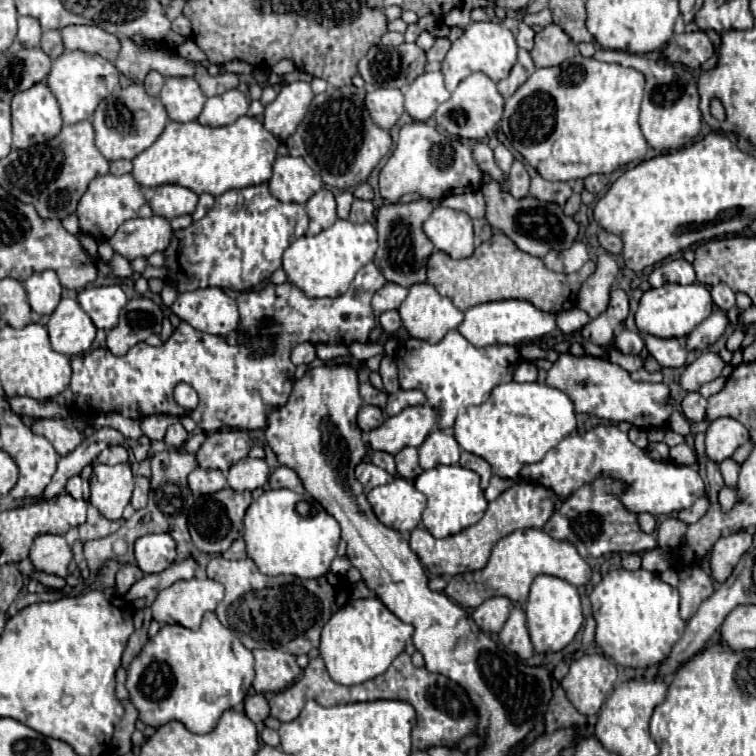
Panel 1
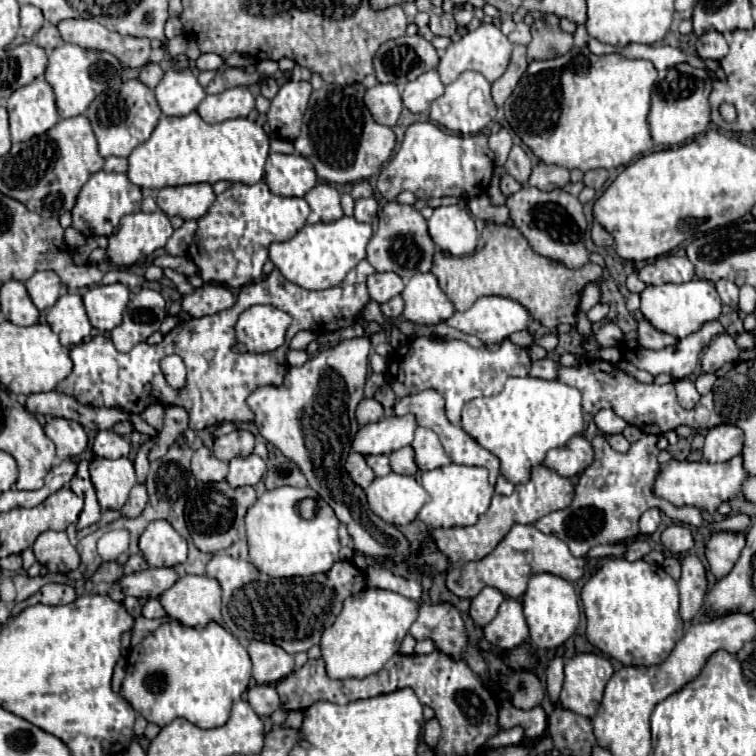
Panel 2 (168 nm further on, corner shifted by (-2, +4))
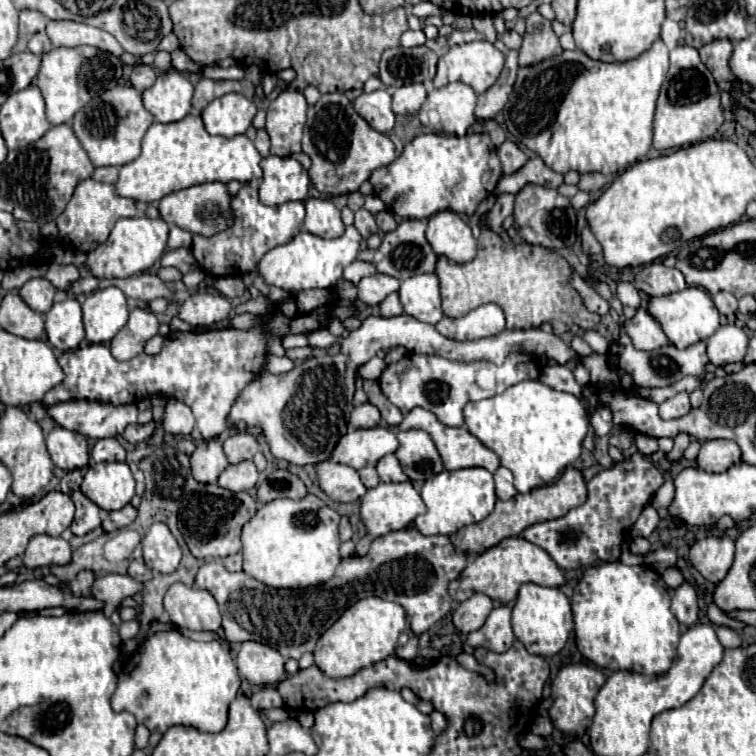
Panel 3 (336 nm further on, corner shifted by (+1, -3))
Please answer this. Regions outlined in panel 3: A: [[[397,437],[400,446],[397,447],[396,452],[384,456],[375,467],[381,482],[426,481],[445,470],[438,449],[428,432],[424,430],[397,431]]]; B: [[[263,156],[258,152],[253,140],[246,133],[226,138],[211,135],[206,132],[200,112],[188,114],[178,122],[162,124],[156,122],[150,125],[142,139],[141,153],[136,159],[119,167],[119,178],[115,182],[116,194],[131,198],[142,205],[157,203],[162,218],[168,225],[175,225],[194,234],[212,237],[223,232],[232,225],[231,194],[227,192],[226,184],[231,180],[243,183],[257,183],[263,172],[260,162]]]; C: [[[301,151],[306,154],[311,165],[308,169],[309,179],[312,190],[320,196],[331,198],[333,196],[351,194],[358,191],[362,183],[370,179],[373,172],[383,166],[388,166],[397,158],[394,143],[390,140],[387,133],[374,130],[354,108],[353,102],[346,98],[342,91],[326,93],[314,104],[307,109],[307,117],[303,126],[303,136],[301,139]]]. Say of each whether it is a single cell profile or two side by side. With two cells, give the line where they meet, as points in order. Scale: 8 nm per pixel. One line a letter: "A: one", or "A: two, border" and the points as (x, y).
A: two, border (395, 452), (397, 460), (409, 480)
B: two, border (225, 185), (219, 181), (198, 183), (172, 191), (156, 202)
C: one

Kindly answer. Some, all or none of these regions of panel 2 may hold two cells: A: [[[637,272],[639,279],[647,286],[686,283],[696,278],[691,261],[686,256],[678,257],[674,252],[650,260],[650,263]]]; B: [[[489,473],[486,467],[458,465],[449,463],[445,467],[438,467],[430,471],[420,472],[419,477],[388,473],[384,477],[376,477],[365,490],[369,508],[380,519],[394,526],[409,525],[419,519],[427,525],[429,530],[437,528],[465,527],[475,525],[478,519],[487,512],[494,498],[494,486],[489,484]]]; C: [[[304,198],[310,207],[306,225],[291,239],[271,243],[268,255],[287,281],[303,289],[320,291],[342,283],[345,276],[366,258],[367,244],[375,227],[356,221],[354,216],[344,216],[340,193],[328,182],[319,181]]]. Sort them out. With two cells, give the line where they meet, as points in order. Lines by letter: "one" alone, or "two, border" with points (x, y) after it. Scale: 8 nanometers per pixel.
A: one
B: two, border (419, 477), (419, 484), (427, 493), (428, 499), (418, 511), (417, 518)
C: two, border (344, 216), (332, 222), (306, 224)

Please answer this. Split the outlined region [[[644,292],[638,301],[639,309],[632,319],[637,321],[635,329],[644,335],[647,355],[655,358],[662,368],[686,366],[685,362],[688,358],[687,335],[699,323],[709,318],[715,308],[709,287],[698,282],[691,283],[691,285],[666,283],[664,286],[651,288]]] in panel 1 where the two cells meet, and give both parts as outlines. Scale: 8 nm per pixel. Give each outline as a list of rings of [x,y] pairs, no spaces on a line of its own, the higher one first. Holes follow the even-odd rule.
[[[698,282],[691,285],[666,283],[664,286],[644,292],[638,301],[639,309],[632,316],[632,319],[637,321],[635,329],[642,335],[653,335],[661,339],[687,338],[699,323],[709,318],[715,308],[709,287]]]
[[[644,335],[644,341],[647,355],[655,358],[662,368],[686,366],[688,348],[685,337],[661,339],[653,335]]]

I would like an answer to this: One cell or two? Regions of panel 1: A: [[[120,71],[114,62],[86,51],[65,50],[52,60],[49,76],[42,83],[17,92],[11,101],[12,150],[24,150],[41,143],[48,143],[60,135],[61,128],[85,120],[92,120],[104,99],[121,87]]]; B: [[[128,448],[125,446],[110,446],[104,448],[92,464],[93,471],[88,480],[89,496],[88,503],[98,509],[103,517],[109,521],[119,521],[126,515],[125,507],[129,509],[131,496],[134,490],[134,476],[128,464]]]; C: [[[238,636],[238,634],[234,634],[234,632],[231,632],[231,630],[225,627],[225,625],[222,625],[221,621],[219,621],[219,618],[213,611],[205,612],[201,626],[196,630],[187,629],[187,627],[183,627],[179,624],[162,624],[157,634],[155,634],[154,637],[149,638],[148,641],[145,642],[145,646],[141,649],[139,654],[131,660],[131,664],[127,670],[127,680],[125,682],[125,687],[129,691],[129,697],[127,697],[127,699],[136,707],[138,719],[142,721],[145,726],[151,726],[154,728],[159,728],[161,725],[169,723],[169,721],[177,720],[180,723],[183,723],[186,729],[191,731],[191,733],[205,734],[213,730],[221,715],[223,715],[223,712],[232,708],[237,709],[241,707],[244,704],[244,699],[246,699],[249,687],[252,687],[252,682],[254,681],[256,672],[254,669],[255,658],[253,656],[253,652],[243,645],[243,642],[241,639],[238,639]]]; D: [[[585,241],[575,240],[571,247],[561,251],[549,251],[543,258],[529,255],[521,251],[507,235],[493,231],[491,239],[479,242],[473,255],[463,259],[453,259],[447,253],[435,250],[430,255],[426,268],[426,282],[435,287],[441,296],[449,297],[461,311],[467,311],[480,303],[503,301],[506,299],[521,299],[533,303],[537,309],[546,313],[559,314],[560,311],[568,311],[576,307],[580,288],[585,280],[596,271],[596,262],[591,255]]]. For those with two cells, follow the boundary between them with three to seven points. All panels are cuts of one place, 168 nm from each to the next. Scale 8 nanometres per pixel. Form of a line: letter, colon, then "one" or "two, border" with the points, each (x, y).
A: two, border (45, 81), (58, 102), (61, 121), (64, 125)
B: two, border (96, 462), (105, 464), (127, 463)
C: one
D: two, border (542, 258), (542, 262), (550, 270), (565, 273), (577, 270), (592, 258)

